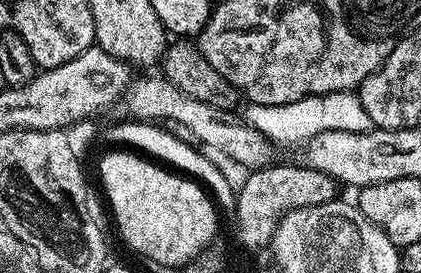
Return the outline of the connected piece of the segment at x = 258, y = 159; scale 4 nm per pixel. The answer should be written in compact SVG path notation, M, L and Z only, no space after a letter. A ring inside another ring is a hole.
M155 73L155 75L147 75L144 79L132 78L124 91L123 96L117 103L117 110L123 115L124 120L138 120L138 121L164 121L176 120L179 124L184 124L186 127L193 129L196 133L198 142L204 148L212 147L215 151L220 151L223 155L228 155L235 163L240 163L246 169L258 169L260 167L268 166L269 160L273 150L272 144L265 138L263 134L257 129L253 129L246 123L238 114L232 111L222 111L213 105L205 105L203 101L197 101L193 97L189 97L185 93L181 93L181 89L177 89L177 85L173 85L169 80L163 78L162 74Z

